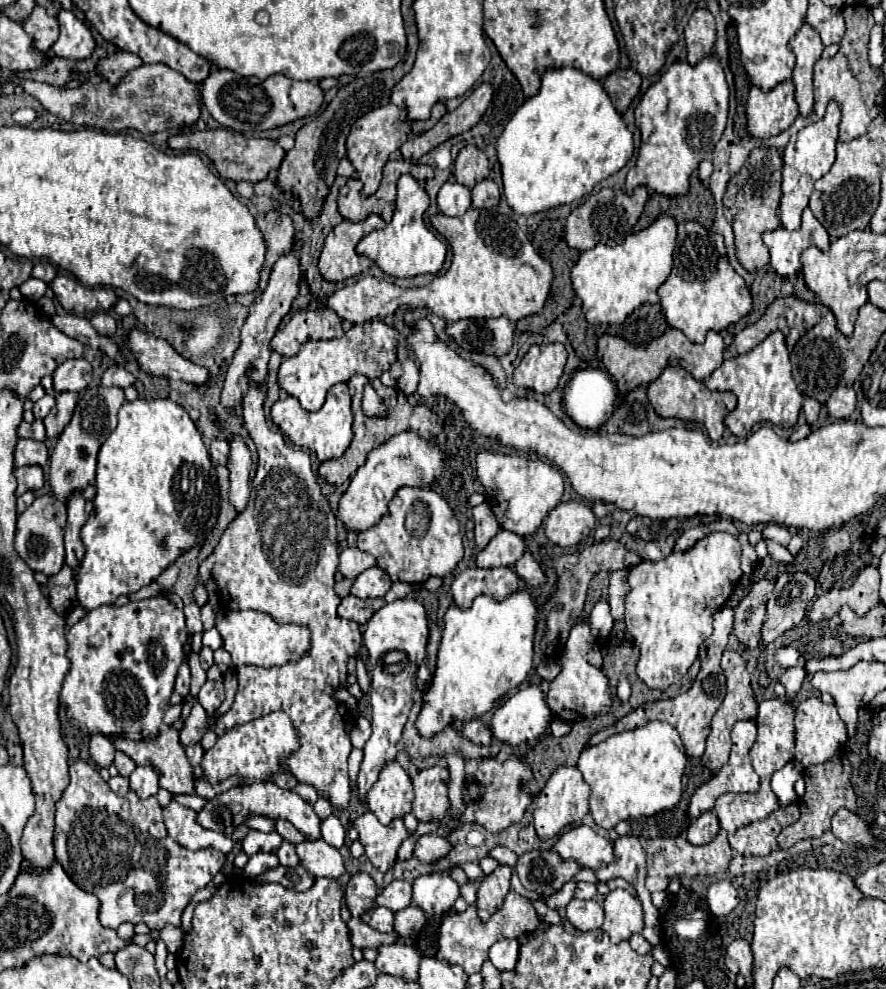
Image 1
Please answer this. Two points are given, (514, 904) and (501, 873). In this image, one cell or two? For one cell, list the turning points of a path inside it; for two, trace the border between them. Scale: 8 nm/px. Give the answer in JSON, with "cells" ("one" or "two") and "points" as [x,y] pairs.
{"cells":"two","points":[[475,904],[479,920],[486,922],[500,909],[506,895],[511,891]]}

